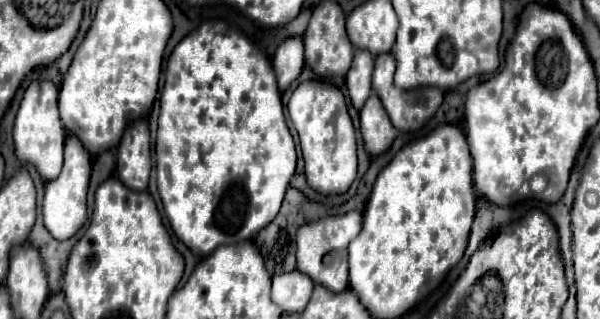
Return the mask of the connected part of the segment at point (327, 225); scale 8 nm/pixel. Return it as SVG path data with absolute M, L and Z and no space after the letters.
M347 212L343 216L327 216L317 222L305 224L297 232L297 270L311 276L315 284L331 288L331 292L343 292L349 286L347 278L347 246L361 232L363 218L359 212Z

